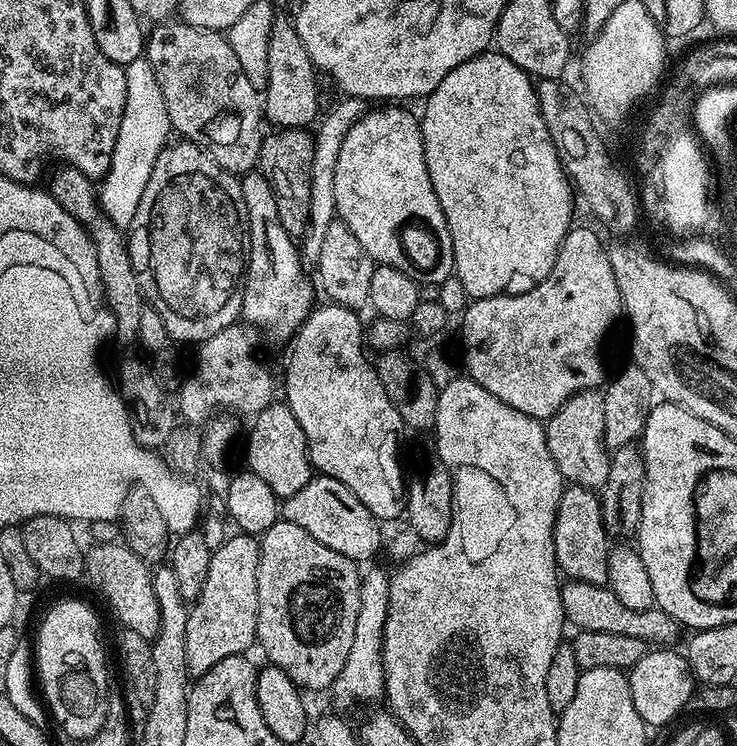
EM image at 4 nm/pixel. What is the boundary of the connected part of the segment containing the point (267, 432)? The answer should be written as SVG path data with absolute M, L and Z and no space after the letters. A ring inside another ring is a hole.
M273 402L255 413L253 420L256 421L248 432L247 471L258 474L258 478L262 478L262 482L266 482L278 497L298 494L298 490L302 490L314 475L306 434L302 426L298 426L298 418L294 418L287 403Z

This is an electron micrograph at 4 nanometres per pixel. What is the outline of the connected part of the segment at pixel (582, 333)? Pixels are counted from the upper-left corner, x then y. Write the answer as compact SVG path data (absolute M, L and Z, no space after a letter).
M569 228L550 274L527 292L487 296L472 300L469 305L460 324L460 340L464 343L463 367L468 367L467 375L478 382L478 386L490 390L494 398L502 398L506 406L514 406L514 410L522 410L522 414L546 422L574 393L599 389L605 383L600 347L616 315L621 315L622 305L618 282L614 282L614 270L610 270L610 258L594 229Z

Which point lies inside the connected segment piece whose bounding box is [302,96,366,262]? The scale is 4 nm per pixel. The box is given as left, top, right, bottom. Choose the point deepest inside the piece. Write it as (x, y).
(328, 136)

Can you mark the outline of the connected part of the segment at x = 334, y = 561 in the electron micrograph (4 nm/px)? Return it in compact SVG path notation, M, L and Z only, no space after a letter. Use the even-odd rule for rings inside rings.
M279 519L259 537L260 561L258 562L258 648L268 655L268 664L286 670L288 677L302 690L316 692L319 688L331 689L336 683L342 666L354 643L354 622L358 619L360 605L360 578L357 561L322 546L318 538L306 534L302 526Z

